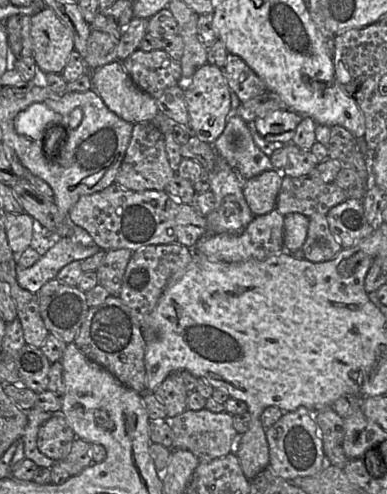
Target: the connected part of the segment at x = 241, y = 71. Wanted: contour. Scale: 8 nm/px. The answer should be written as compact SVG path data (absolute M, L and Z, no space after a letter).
M228 53L223 72L229 88L241 102L264 93L267 88L255 72L240 57Z

